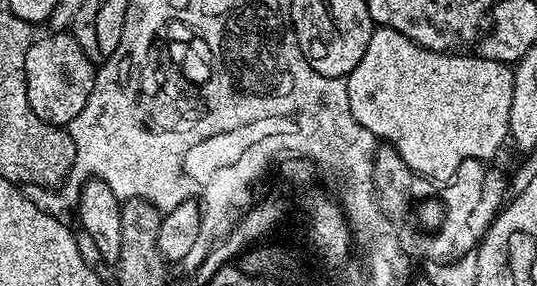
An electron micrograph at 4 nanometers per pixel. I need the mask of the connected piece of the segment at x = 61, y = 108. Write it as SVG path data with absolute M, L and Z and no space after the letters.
M67 31L47 35L36 38L26 54L26 94L34 114L38 114L42 122L68 126L82 114L94 90L98 68Z

